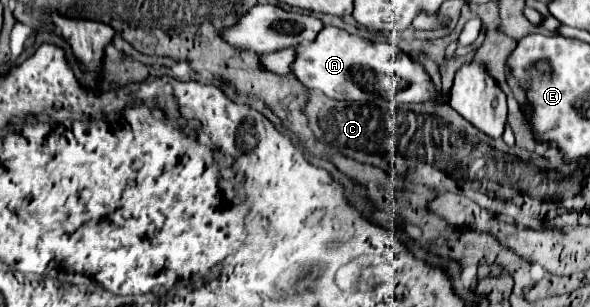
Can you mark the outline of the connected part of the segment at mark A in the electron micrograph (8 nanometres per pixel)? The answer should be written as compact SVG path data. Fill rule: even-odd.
M326 26L320 30L314 42L308 46L296 46L294 50L296 62L292 62L290 72L298 82L304 84L304 88L318 90L328 98L358 102L366 102L376 96L384 96L386 100L396 102L442 100L422 66L410 60L410 56L398 50L398 46L390 46L386 42L370 42L340 28Z

